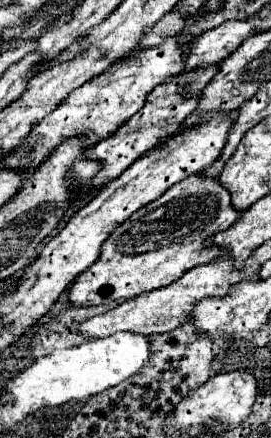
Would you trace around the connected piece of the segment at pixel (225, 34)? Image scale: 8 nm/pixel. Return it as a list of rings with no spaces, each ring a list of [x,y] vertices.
[[[229,21],[221,23],[219,27],[205,31],[205,35],[199,35],[193,43],[185,47],[185,69],[193,71],[199,67],[209,67],[213,63],[219,63],[225,59],[225,55],[231,55],[253,31],[247,21]]]

